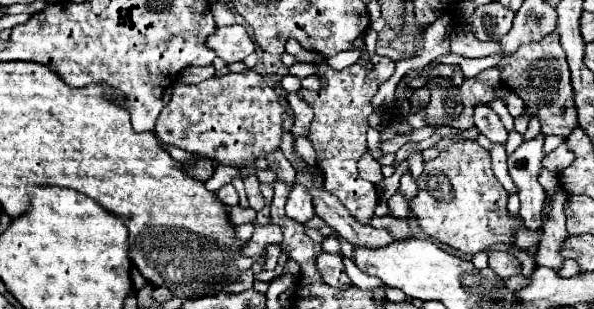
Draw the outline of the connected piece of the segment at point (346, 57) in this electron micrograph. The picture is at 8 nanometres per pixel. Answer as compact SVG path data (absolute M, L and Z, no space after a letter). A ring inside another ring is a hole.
M355 49L353 52L352 50L340 52L336 54L335 56L329 58L327 60L328 65L333 68L334 70L343 70L346 67L349 67L353 64L355 64L358 59L361 57L361 50ZM357 55L357 60L356 60Z

